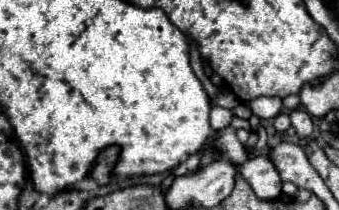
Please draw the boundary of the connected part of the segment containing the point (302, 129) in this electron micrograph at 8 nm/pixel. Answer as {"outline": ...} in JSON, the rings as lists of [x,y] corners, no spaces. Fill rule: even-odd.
{"outline":[[[304,109],[292,111],[290,119],[292,119],[292,125],[300,139],[308,139],[308,135],[312,135],[312,117]]]}

